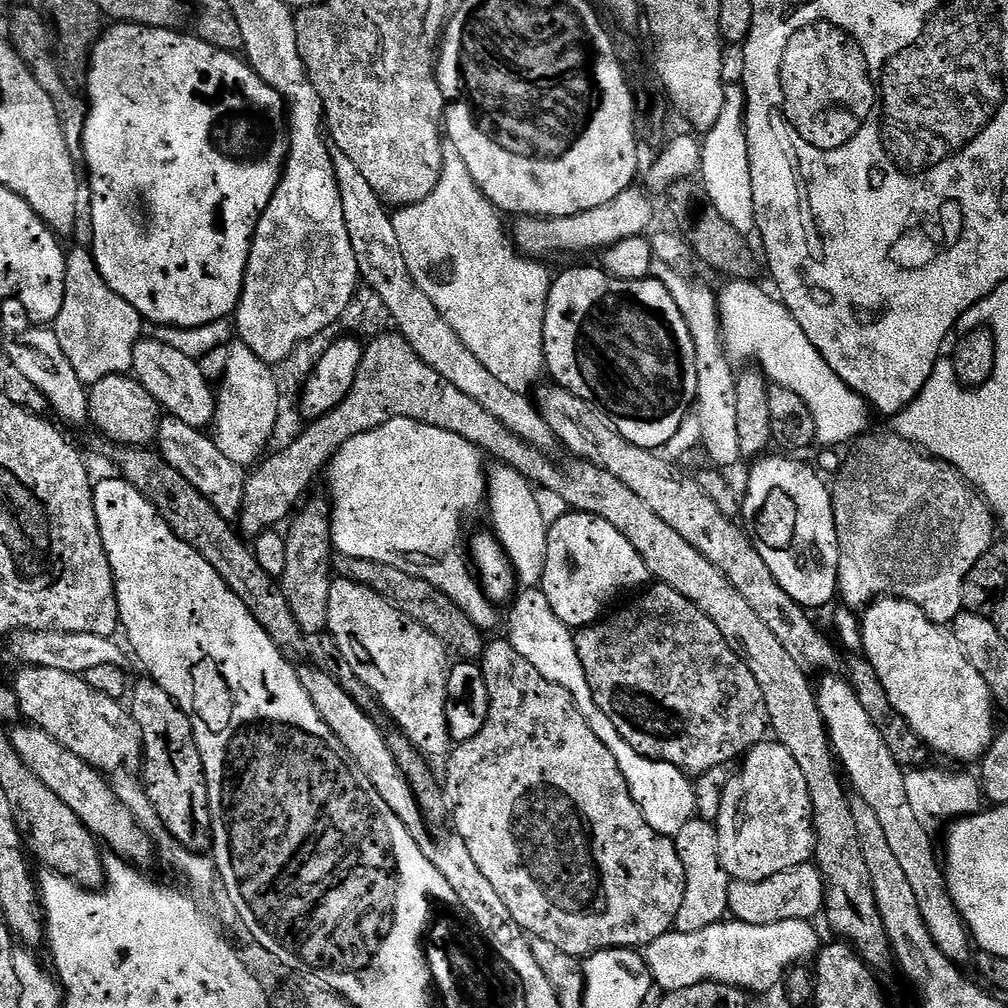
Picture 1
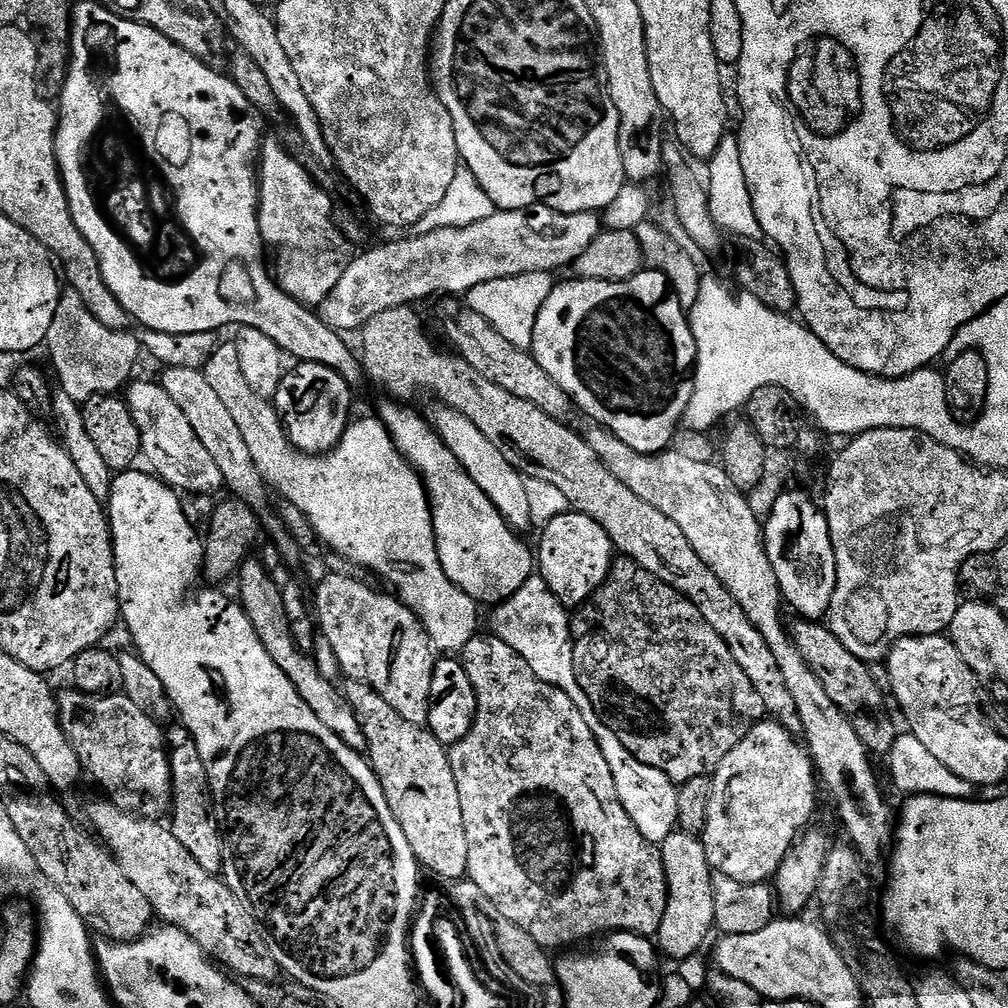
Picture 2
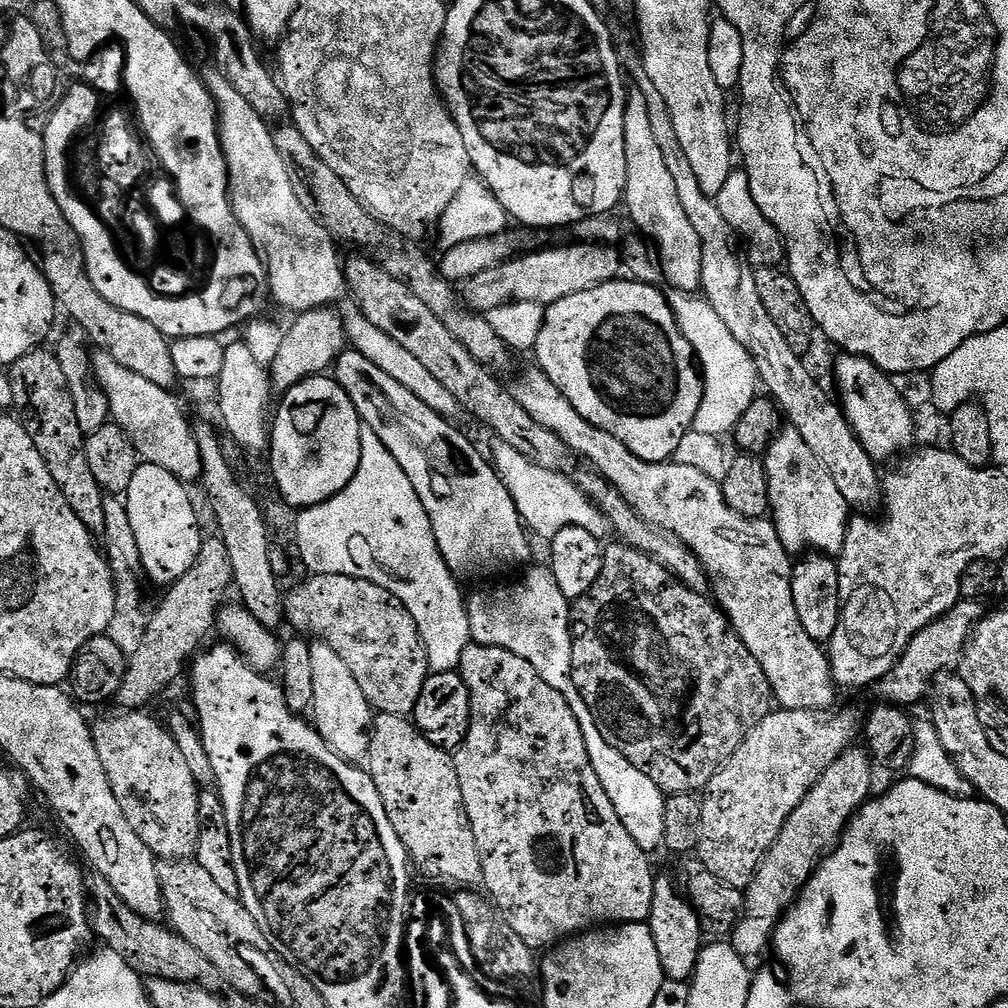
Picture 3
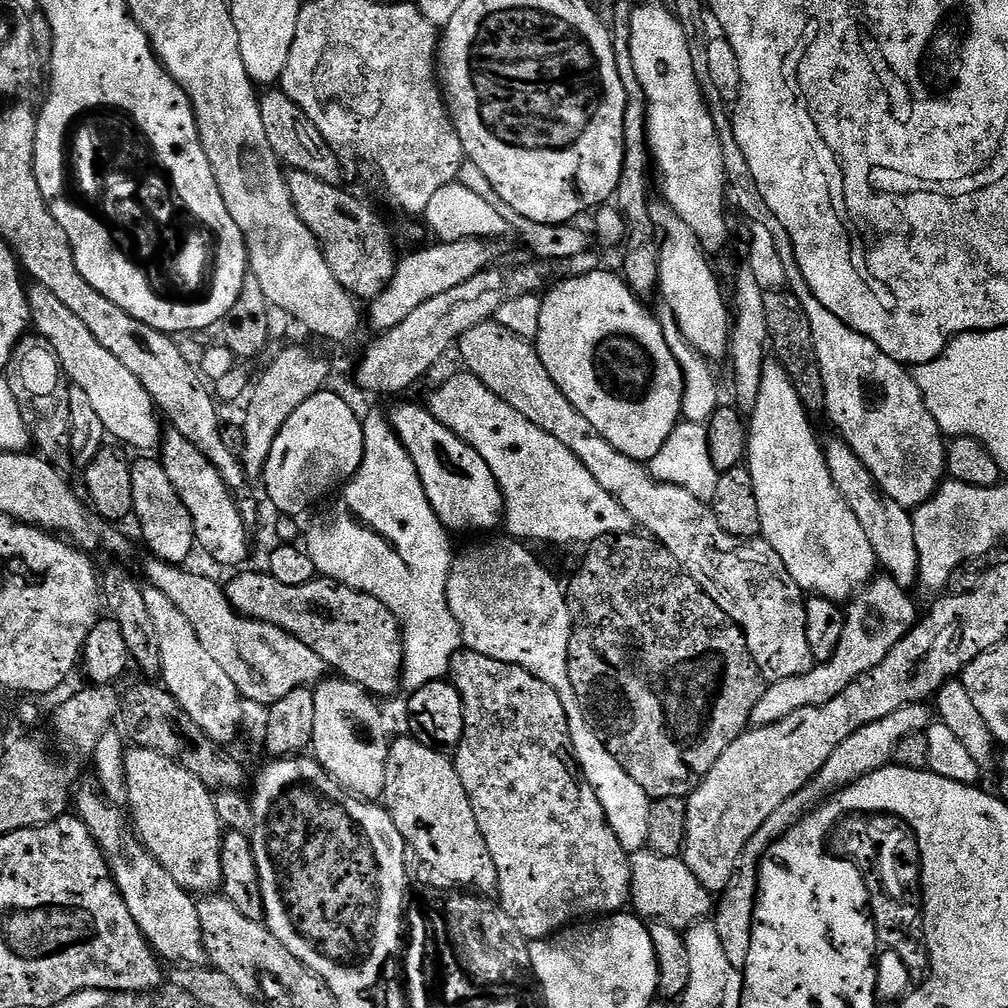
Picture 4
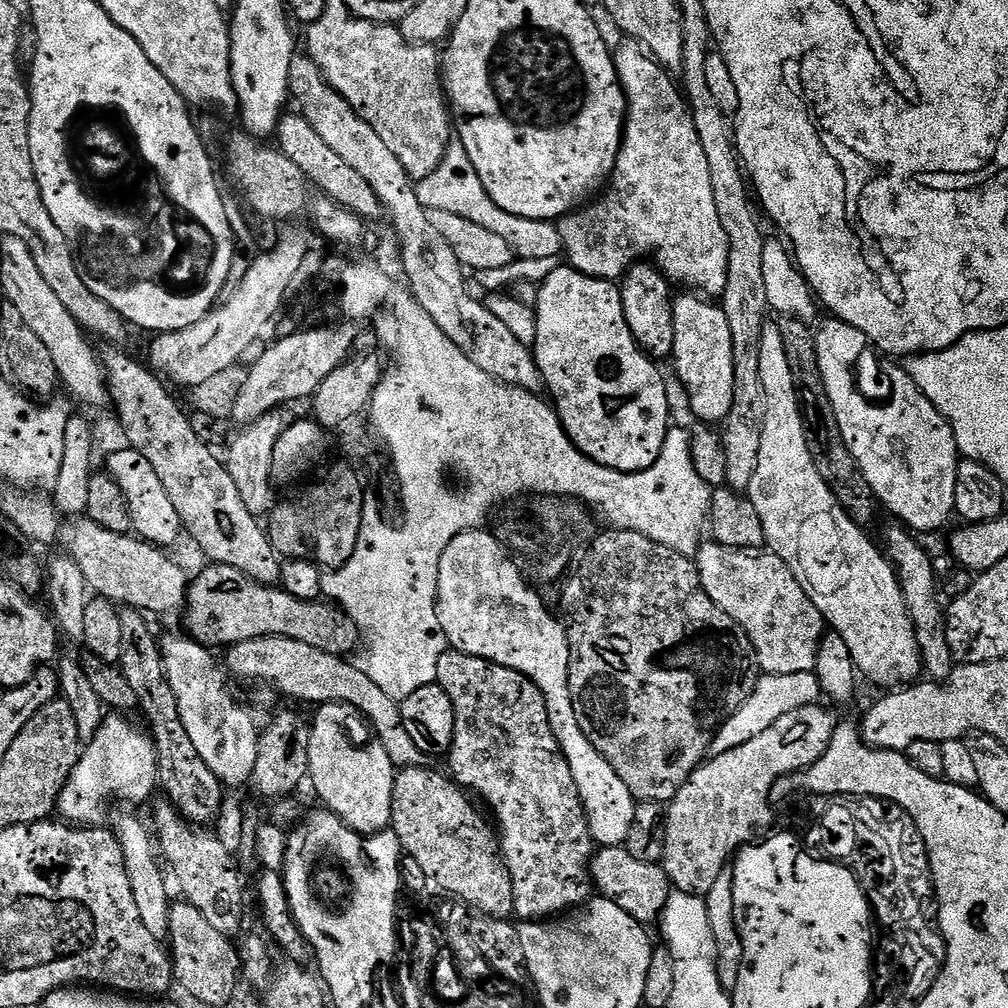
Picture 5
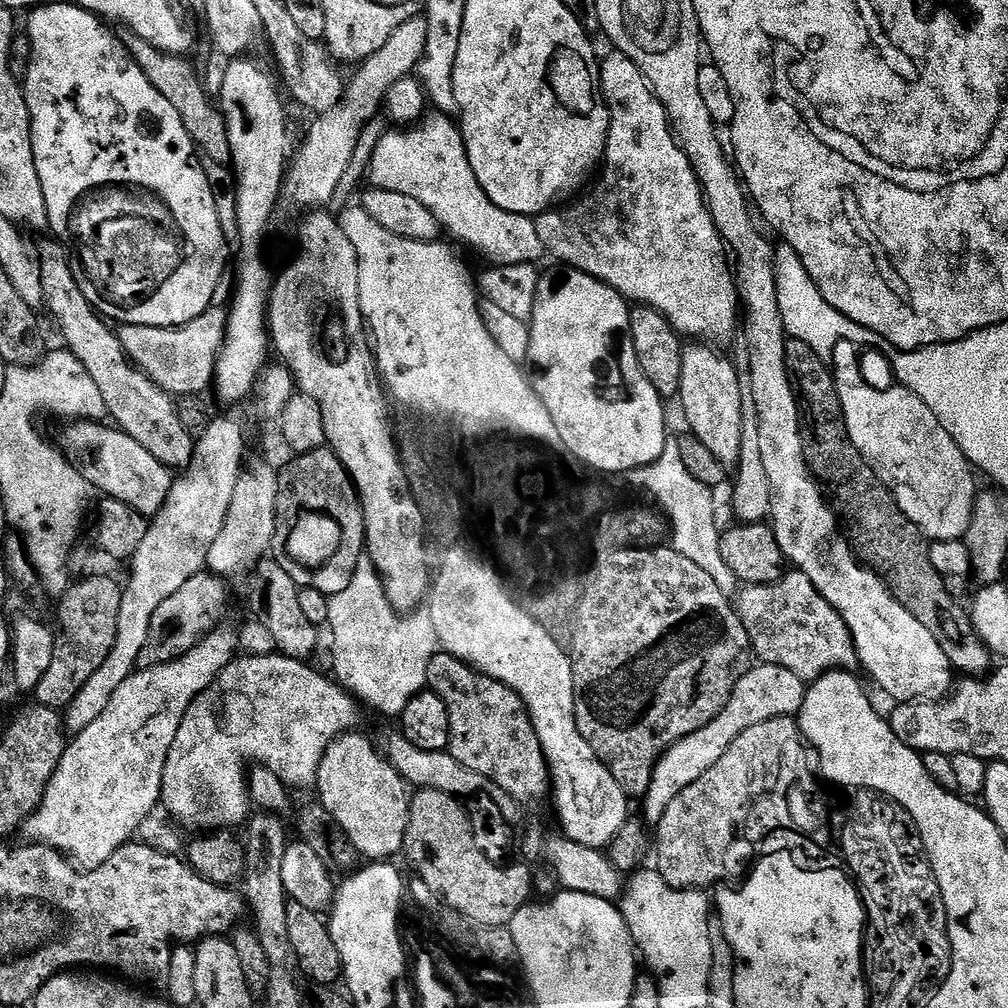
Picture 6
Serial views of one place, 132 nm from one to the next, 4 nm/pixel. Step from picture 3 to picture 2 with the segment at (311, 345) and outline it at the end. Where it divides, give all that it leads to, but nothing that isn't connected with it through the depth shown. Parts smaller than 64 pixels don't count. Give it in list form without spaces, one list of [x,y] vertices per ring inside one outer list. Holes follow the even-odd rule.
[[[537,206],[523,212],[499,211],[478,224],[466,228],[437,228],[425,231],[425,236],[417,240],[400,240],[397,244],[384,244],[364,252],[360,257],[349,259],[348,268],[338,286],[319,305],[319,315],[336,332],[359,333],[374,318],[395,308],[415,305],[415,300],[427,296],[439,298],[460,298],[473,292],[478,286],[495,280],[512,280],[516,276],[546,272],[556,274],[559,268],[575,265],[590,246],[599,240],[602,233],[602,220],[594,212],[559,212],[553,208]]]

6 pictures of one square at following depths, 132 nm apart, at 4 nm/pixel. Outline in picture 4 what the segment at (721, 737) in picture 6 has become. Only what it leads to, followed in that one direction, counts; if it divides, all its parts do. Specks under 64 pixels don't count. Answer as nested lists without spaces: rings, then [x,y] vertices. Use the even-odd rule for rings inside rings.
[[[887,574],[869,580],[847,605],[842,642],[838,642],[836,653],[826,664],[816,664],[804,676],[771,681],[765,687],[758,706],[754,706],[751,727],[765,728],[782,722],[782,718],[790,718],[790,714],[798,710],[822,706],[838,698],[838,694],[842,694],[850,682],[874,670],[874,666],[878,666],[878,662],[882,662],[886,654],[890,654],[890,650],[894,650],[900,639],[918,623],[916,604],[908,596],[911,595],[906,589]]]

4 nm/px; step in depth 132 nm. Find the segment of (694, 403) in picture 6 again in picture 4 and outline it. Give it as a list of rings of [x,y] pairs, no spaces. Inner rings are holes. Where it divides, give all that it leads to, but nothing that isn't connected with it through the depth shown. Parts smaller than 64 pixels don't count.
[[[660,200],[651,203],[649,214],[660,241],[658,292],[664,295],[661,296],[663,303],[670,306],[689,346],[709,362],[717,362],[723,356],[725,359],[730,352],[730,304],[724,301],[720,280],[708,265],[709,253],[705,252],[694,230],[690,230],[668,204]]]

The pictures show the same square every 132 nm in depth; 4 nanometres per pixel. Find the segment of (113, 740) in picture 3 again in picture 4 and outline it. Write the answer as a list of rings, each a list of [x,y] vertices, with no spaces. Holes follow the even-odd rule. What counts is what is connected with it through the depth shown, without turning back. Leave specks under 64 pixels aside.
[[[129,747],[124,753],[124,769],[128,787],[126,808],[141,845],[180,888],[190,894],[219,893],[222,888],[222,825],[213,789],[194,778],[190,770],[178,766],[178,762],[149,748]]]

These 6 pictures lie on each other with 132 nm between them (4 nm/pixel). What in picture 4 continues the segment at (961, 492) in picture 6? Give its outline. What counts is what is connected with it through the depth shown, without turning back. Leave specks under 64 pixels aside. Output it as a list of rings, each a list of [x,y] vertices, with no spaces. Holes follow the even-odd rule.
[[[742,146],[728,148],[724,169],[728,175],[731,203],[733,200],[749,216],[749,221],[762,222],[770,230],[782,258],[787,291],[796,296],[809,319],[824,383],[823,407],[826,412],[828,408],[829,418],[836,423],[839,439],[848,443],[850,450],[862,458],[877,486],[894,498],[898,506],[909,510],[919,508],[936,493],[945,479],[946,437],[930,410],[926,410],[926,402],[911,371],[894,362],[894,358],[882,354],[874,341],[858,334],[842,318],[830,314],[830,310],[814,298],[814,290],[810,290],[810,282],[806,282],[802,266],[798,266],[794,242],[790,242],[790,234],[786,234],[782,222],[778,222],[778,218],[772,216],[770,206],[766,206],[766,198],[762,198],[762,190],[758,190],[758,182],[754,182]]]

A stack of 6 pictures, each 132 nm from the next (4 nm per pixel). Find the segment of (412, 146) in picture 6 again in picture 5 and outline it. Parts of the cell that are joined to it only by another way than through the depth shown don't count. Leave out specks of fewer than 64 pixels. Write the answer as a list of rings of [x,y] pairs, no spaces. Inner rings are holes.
[[[458,138],[449,143],[442,163],[428,176],[417,181],[416,197],[429,211],[436,209],[457,213],[459,217],[468,218],[474,224],[493,231],[519,258],[550,258],[561,255],[560,235],[556,230],[556,224],[551,220],[518,218],[517,215],[508,214],[498,207],[482,186],[481,178]]]

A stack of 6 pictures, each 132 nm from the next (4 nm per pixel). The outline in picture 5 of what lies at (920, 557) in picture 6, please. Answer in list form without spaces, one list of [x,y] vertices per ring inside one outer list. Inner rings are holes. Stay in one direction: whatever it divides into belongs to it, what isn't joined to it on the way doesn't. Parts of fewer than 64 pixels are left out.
[[[783,315],[777,324],[782,336],[782,344],[786,349],[786,359],[790,361],[790,374],[794,374],[796,397],[800,400],[800,413],[804,419],[806,446],[810,446],[810,458],[814,458],[814,466],[818,466],[818,474],[822,474],[826,486],[830,486],[830,490],[847,510],[848,515],[857,524],[868,526],[876,508],[878,512],[878,501],[872,495],[866,478],[858,470],[858,462],[854,462],[842,438],[842,430],[838,430],[838,422],[834,418],[830,398],[826,394],[823,382],[820,381],[820,373],[816,366],[815,331],[805,321],[792,316]]]

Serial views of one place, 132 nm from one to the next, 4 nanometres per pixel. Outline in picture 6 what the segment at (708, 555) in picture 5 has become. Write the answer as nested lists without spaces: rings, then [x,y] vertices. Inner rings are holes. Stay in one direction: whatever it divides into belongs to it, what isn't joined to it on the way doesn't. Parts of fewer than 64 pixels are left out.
[[[788,570],[772,584],[741,587],[734,607],[742,626],[746,626],[753,653],[763,663],[782,666],[805,682],[816,680],[827,672],[857,667],[856,647],[846,622],[838,610],[814,590],[814,582],[810,582],[806,574]]]

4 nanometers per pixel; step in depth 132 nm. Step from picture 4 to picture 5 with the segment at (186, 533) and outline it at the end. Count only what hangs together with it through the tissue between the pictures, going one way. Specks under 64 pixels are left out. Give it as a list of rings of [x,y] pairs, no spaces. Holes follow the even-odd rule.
[[[123,446],[108,460],[107,475],[122,486],[122,494],[126,494],[126,502],[130,506],[130,518],[135,535],[149,544],[169,546],[182,536],[178,510],[170,503],[170,494],[166,494],[166,486],[158,479],[158,474],[142,454],[138,454],[131,446]]]

